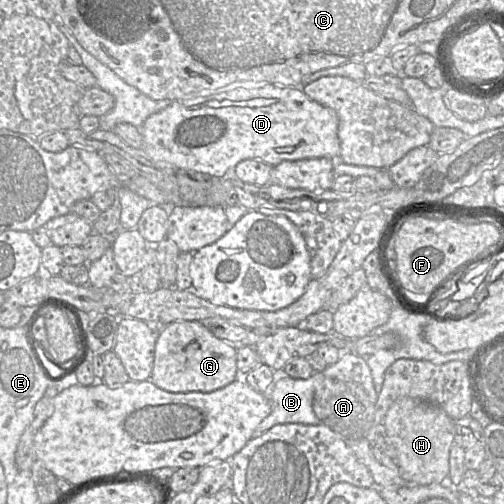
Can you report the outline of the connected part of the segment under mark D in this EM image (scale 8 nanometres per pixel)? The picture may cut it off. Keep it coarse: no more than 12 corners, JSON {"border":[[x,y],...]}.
{"border":[[244,82],[141,126],[154,161],[212,177],[246,159],[340,160],[302,87]]}

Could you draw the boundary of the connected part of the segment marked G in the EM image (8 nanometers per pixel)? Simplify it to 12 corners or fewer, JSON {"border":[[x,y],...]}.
{"border":[[199,321],[158,331],[150,380],[212,392],[239,377],[237,349]]}

